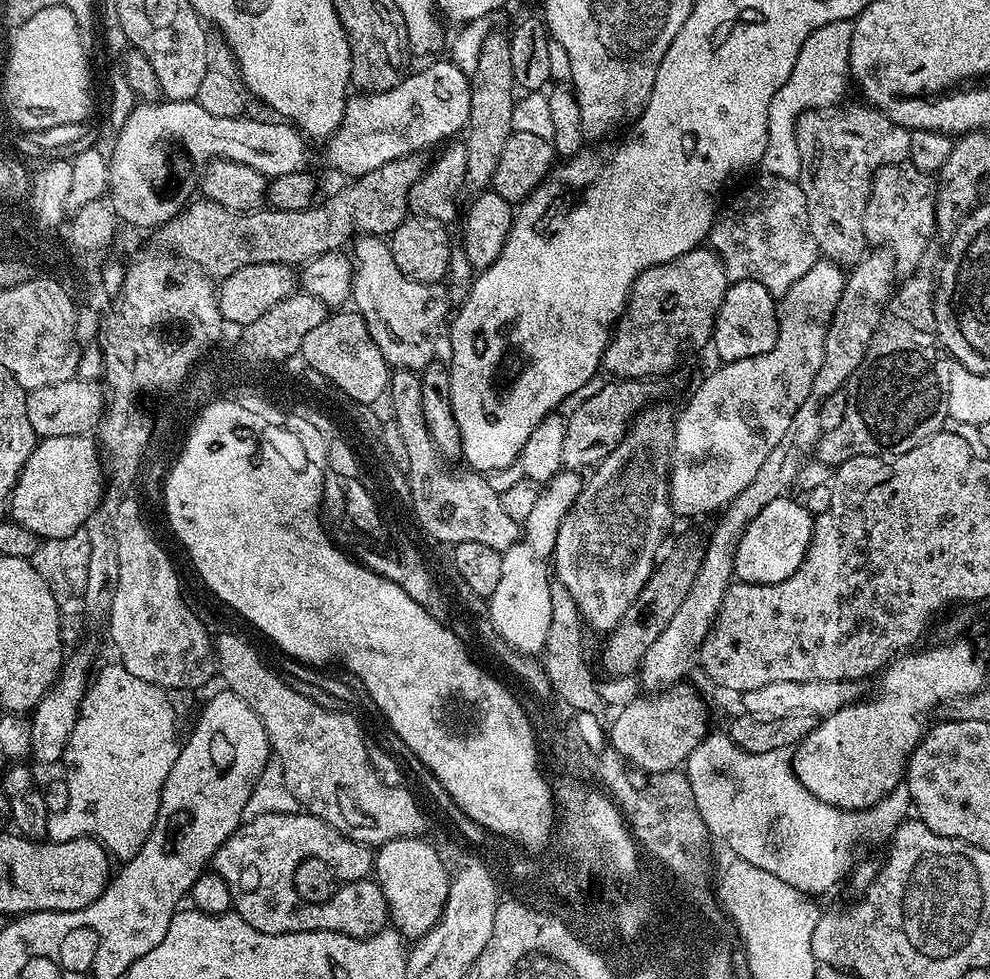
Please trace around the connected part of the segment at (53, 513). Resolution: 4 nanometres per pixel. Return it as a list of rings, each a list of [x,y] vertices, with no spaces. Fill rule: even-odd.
[[[91,435],[43,437],[22,466],[12,491],[10,516],[44,540],[77,535],[99,506],[106,487],[102,452]]]

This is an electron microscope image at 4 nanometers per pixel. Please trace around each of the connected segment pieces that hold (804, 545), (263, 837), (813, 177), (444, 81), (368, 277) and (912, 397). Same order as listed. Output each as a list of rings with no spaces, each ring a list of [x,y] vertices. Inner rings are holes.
[[[785,494],[774,498],[774,502],[767,506],[762,506],[762,510],[758,510],[758,514],[736,541],[732,570],[739,583],[777,584],[790,578],[790,574],[802,566],[804,555],[810,546],[814,516],[790,497],[791,495]]]
[[[297,810],[290,814],[264,814],[240,825],[215,852],[211,869],[229,886],[233,911],[254,930],[264,934],[307,932],[292,928],[292,920],[288,920],[292,900],[301,896],[294,890],[294,872],[284,872],[284,840],[312,840],[316,832],[324,832],[324,828],[312,813]]]
[[[867,103],[844,106],[814,108],[796,117],[796,141],[798,158],[802,158],[802,170],[798,183],[806,198],[811,234],[816,239],[819,255],[823,259],[839,262],[844,266],[855,266],[866,255],[866,241],[862,218],[866,214],[866,202],[870,198],[872,179],[882,166],[903,164],[909,159],[911,131],[898,126],[885,112]]]
[[[451,59],[436,60],[421,72],[404,79],[385,92],[356,94],[344,105],[344,117],[331,136],[327,137],[324,156],[332,168],[349,172],[355,178],[376,170],[391,160],[419,153],[446,136],[463,133],[471,110],[469,73]]]
[[[357,235],[356,256],[352,260],[351,303],[355,311],[365,320],[366,329],[374,340],[378,350],[385,356],[385,361],[393,369],[408,369],[414,373],[423,370],[437,355],[436,335],[440,332],[440,323],[449,315],[449,293],[443,283],[423,284],[398,270],[392,257],[391,247],[379,236]]]
[[[914,274],[903,281],[904,285],[897,287],[893,291],[889,301],[884,306],[884,317],[880,319],[878,330],[874,334],[874,338],[870,342],[870,346],[866,350],[866,354],[862,358],[862,362],[858,366],[858,370],[854,370],[854,374],[846,385],[848,393],[848,401],[846,402],[846,414],[842,418],[842,422],[838,422],[838,426],[834,426],[834,430],[823,433],[820,439],[814,445],[814,456],[821,464],[831,464],[833,466],[846,462],[850,458],[858,458],[859,456],[883,456],[891,458],[898,454],[906,454],[910,450],[914,450],[919,444],[926,444],[928,440],[941,431],[944,427],[945,420],[949,419],[948,409],[948,393],[946,391],[945,381],[942,379],[942,368],[940,372],[940,356],[942,357],[942,345],[940,337],[936,335],[936,314],[934,311],[934,280],[928,276],[920,276]]]

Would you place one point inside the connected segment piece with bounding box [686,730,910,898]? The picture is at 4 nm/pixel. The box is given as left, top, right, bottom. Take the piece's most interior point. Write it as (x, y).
(752, 801)

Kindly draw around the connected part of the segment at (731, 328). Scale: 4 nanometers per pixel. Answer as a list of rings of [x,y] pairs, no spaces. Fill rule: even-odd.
[[[738,280],[728,285],[724,301],[716,315],[716,327],[712,330],[711,343],[716,344],[716,352],[721,356],[721,361],[754,358],[774,350],[779,329],[777,297],[769,294],[766,286],[758,286],[758,282]]]

